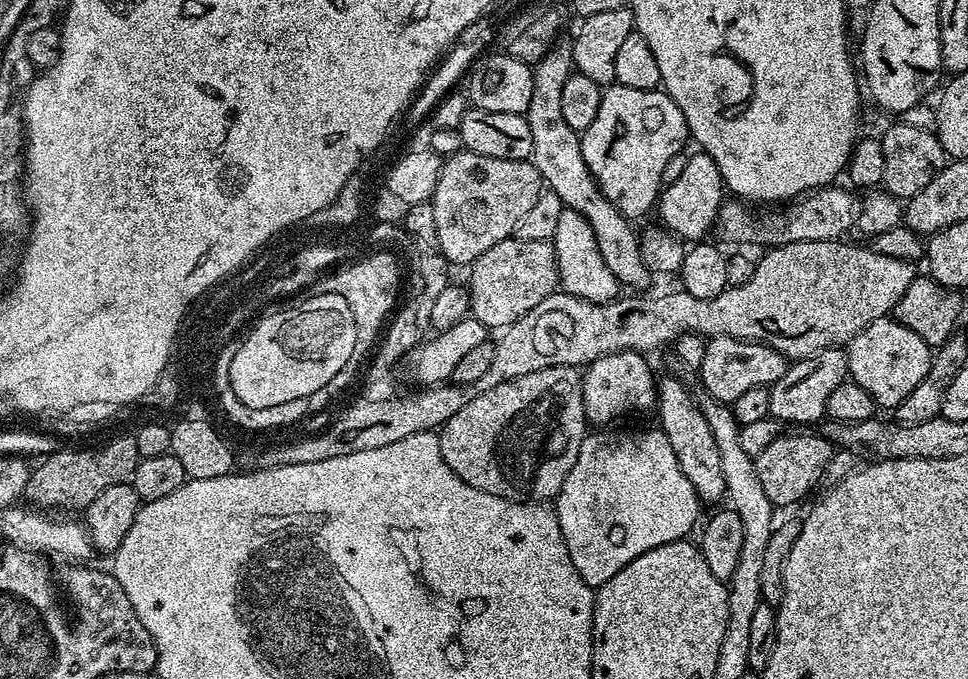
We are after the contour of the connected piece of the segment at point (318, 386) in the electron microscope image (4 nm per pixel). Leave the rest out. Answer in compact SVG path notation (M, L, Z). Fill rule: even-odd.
M316 292L297 308L274 311L261 315L247 329L248 337L236 344L237 353L230 362L227 387L255 409L307 399L314 390L322 390L354 354L356 327L346 298L333 292Z

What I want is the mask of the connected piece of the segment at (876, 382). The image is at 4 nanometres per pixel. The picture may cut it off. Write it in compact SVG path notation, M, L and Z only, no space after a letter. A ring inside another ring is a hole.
M895 318L876 320L866 326L853 340L846 345L848 354L848 375L870 394L870 398L881 409L895 410L904 401L906 394L926 378L926 370L930 366L933 353L926 342L914 334L914 330L906 330Z

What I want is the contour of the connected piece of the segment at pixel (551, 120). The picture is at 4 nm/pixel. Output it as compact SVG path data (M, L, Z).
M563 42L557 43L534 65L534 95L530 97L530 106L526 113L530 134L534 134L531 162L538 170L547 191L558 194L565 209L586 218L590 230L594 230L598 254L602 254L602 262L610 266L610 274L614 274L614 278L625 289L644 290L654 280L654 276L640 256L637 229L632 229L628 225L631 224L629 217L616 209L600 192L598 182L586 166L586 158L582 158L581 133L570 130L570 126L562 118L562 86L573 71L571 47Z

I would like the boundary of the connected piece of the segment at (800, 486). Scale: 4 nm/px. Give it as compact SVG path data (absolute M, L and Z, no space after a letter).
M823 435L817 436L777 436L762 454L755 457L758 478L762 482L762 490L766 490L766 498L777 509L787 504L796 504L804 500L812 492L812 487L821 479L825 479L828 462L834 455L834 448Z

